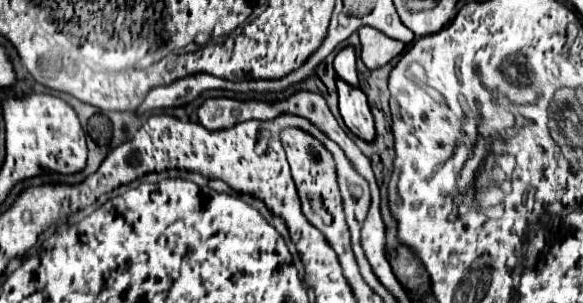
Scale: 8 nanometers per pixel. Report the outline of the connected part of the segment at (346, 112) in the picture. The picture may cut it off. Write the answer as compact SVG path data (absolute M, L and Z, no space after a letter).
M337 77L337 91L339 91L339 111L341 111L345 125L357 137L365 141L373 141L375 125L373 125L373 115L369 111L365 93L359 87L351 87L339 77Z

